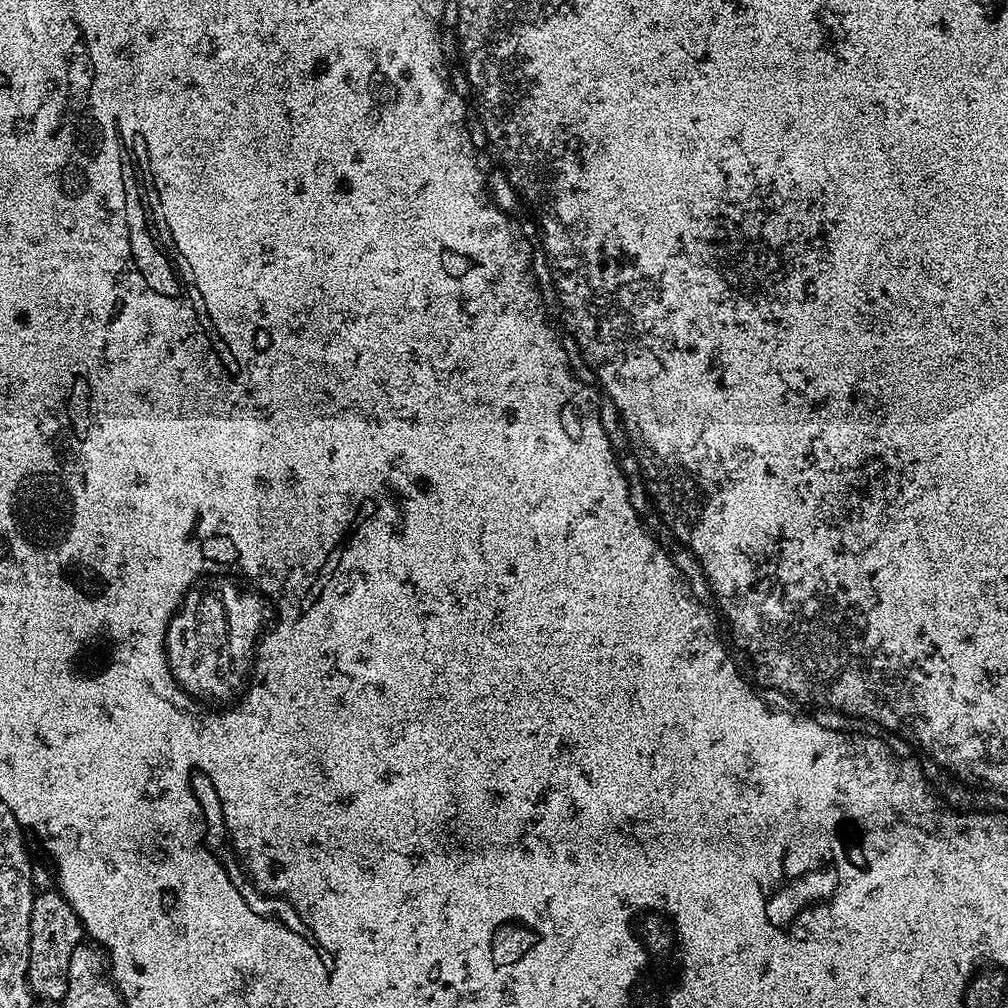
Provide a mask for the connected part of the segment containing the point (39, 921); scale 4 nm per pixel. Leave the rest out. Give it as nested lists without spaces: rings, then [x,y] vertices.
[[[37,891],[32,898],[30,914],[30,958],[28,959],[28,989],[40,1000],[63,1001],[68,989],[68,974],[73,967],[72,955],[85,939],[86,933],[78,914],[61,896],[59,891]]]

